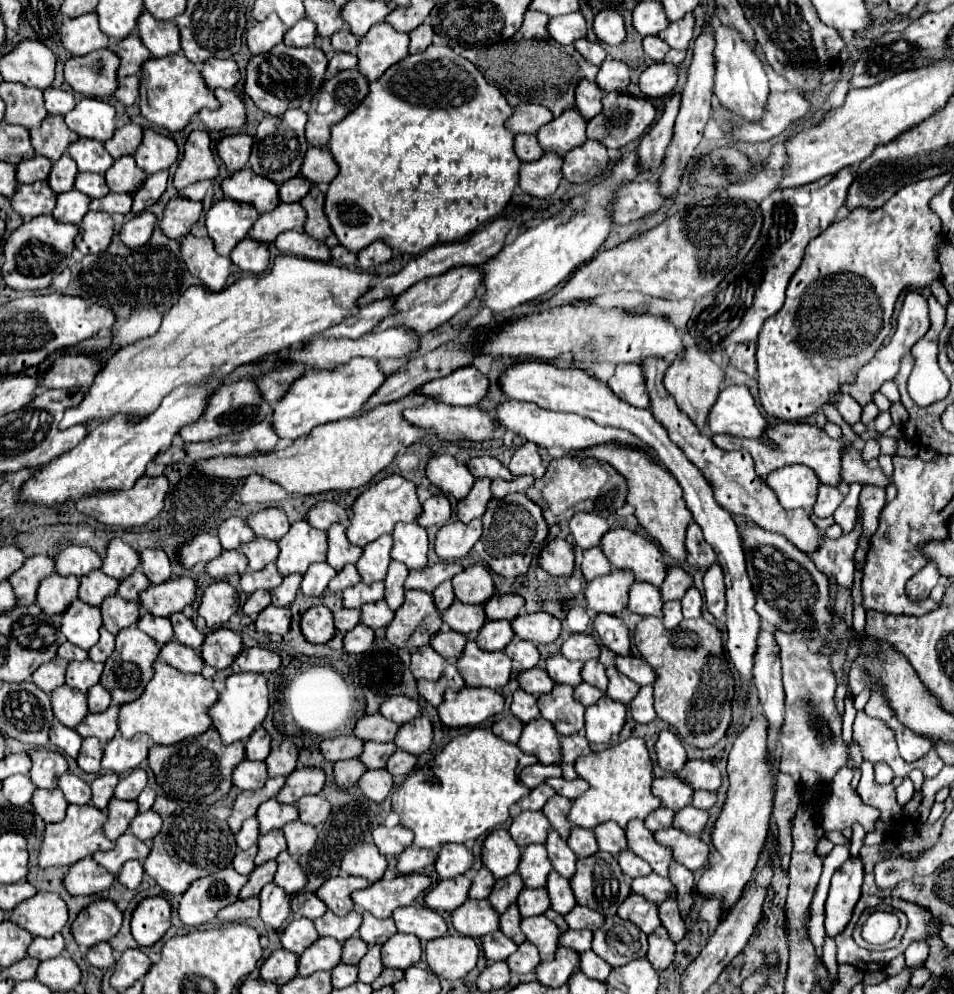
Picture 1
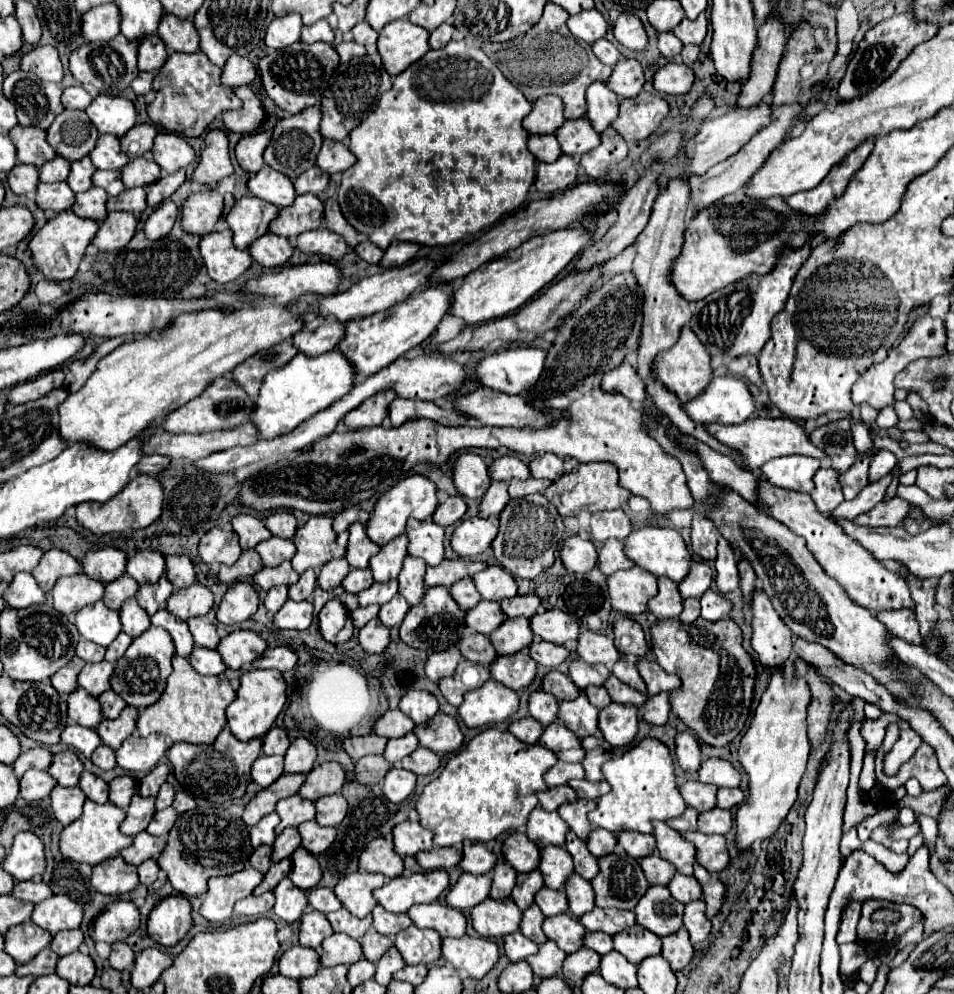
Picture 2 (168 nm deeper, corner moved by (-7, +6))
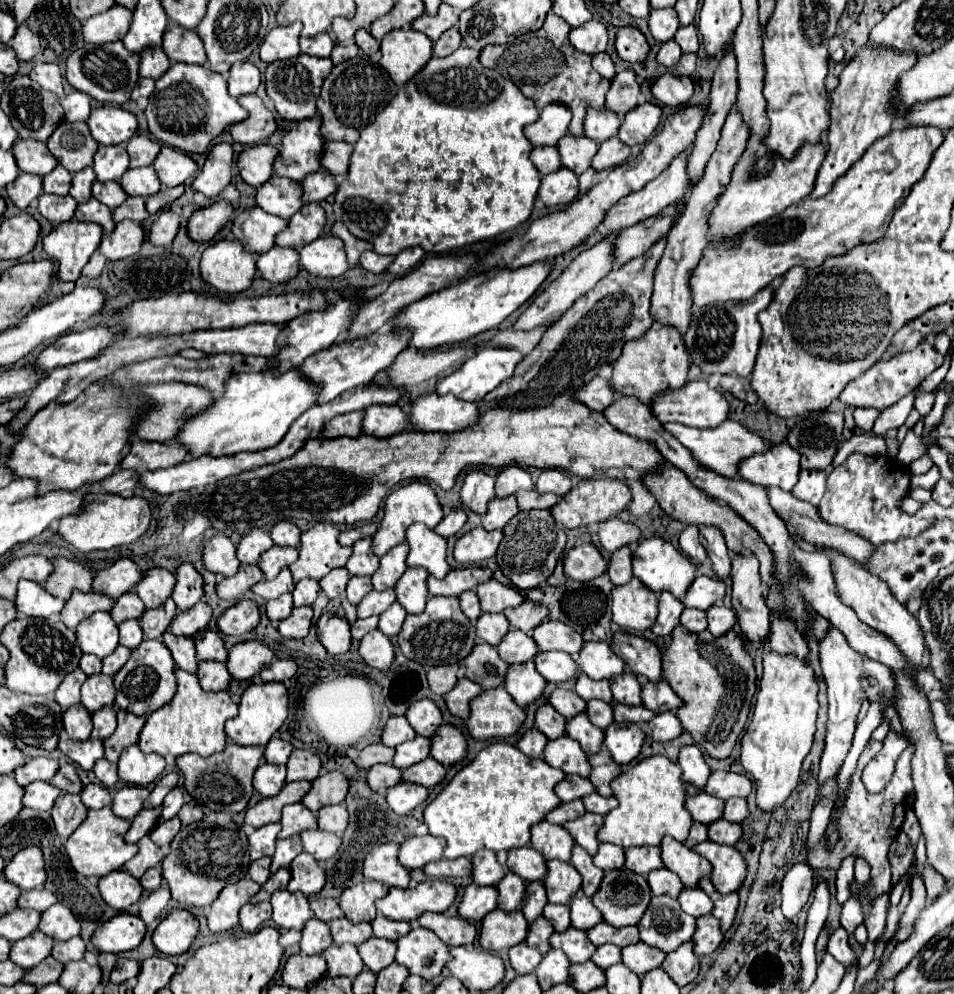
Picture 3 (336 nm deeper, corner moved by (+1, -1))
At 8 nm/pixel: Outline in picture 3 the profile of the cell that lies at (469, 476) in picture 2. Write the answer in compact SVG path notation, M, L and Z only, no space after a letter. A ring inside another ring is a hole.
M470 471L464 477L464 485L460 489L460 499L466 507L474 513L486 513L488 501L494 497L494 477L486 475L484 471Z

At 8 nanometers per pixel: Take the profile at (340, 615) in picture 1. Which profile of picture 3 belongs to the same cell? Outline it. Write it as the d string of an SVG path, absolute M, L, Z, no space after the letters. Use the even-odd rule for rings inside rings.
M366 617L366 619L356 619L352 623L352 639L360 641L366 633L370 633L372 629L376 629L378 625L378 617Z

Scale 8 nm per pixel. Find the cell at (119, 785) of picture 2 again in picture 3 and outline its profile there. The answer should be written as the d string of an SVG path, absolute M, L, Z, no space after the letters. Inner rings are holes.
M126 785L122 789L116 791L114 799L112 799L112 813L116 813L118 817L124 819L132 819L140 809L142 809L142 801L146 799L148 791L144 791L142 787L136 785Z

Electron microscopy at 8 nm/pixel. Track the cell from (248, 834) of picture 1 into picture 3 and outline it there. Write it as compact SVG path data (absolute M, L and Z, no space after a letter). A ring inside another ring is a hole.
M272 823L272 825L264 825L264 827L256 829L248 837L248 841L250 841L250 857L260 859L260 857L272 855L278 831L280 831L280 823Z

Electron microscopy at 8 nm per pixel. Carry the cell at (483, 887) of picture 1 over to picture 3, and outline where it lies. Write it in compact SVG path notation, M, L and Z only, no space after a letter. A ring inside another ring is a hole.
M508 871L500 879L500 883L496 885L496 889L498 889L498 909L504 909L504 911L520 909L522 899L524 899L524 887L526 887L526 881Z

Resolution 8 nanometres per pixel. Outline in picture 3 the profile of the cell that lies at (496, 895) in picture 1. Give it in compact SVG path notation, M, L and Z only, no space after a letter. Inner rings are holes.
M542 881L528 883L528 893L524 895L524 905L522 905L522 913L524 913L524 917L528 917L528 923L532 923L536 917L542 915L542 909L546 903L548 903L548 899L546 899Z

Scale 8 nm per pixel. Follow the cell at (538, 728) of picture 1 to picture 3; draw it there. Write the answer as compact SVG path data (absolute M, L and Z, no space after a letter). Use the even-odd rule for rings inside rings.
M568 735L548 741L548 745L544 749L544 759L548 765L552 765L564 773L574 773L580 777L590 775L590 765L588 765L586 753Z

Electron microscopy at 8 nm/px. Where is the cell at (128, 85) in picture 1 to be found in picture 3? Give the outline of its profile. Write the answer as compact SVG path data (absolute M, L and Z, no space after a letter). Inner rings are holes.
M140 79L136 89L132 91L132 99L138 99L138 97L150 97L150 93L154 91L154 79Z

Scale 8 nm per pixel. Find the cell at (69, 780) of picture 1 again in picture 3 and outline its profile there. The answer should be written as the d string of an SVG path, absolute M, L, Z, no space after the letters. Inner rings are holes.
M90 783L90 785L86 785L86 787L82 789L80 799L84 801L84 805L86 805L88 809L102 809L102 807L110 805L112 795L110 795L110 791L104 789L102 785Z

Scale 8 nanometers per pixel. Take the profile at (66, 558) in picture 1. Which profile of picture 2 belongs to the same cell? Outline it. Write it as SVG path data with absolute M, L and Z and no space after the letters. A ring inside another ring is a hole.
M118 548L90 550L82 558L84 574L100 582L112 582L120 578L126 572L126 562L128 562L128 554Z

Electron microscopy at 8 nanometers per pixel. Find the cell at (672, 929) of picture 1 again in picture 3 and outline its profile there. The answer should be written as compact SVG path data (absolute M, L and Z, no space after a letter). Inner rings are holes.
M704 915L696 919L696 933L692 935L692 943L694 943L694 953L698 957L712 953L722 941L722 931L720 931L720 923L716 917L712 915Z

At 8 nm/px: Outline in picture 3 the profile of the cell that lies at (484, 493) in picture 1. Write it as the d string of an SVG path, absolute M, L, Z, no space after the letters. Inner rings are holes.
M514 495L512 497L494 497L488 503L488 513L482 515L482 527L488 531L502 529L516 513L518 513L518 505L516 505Z

